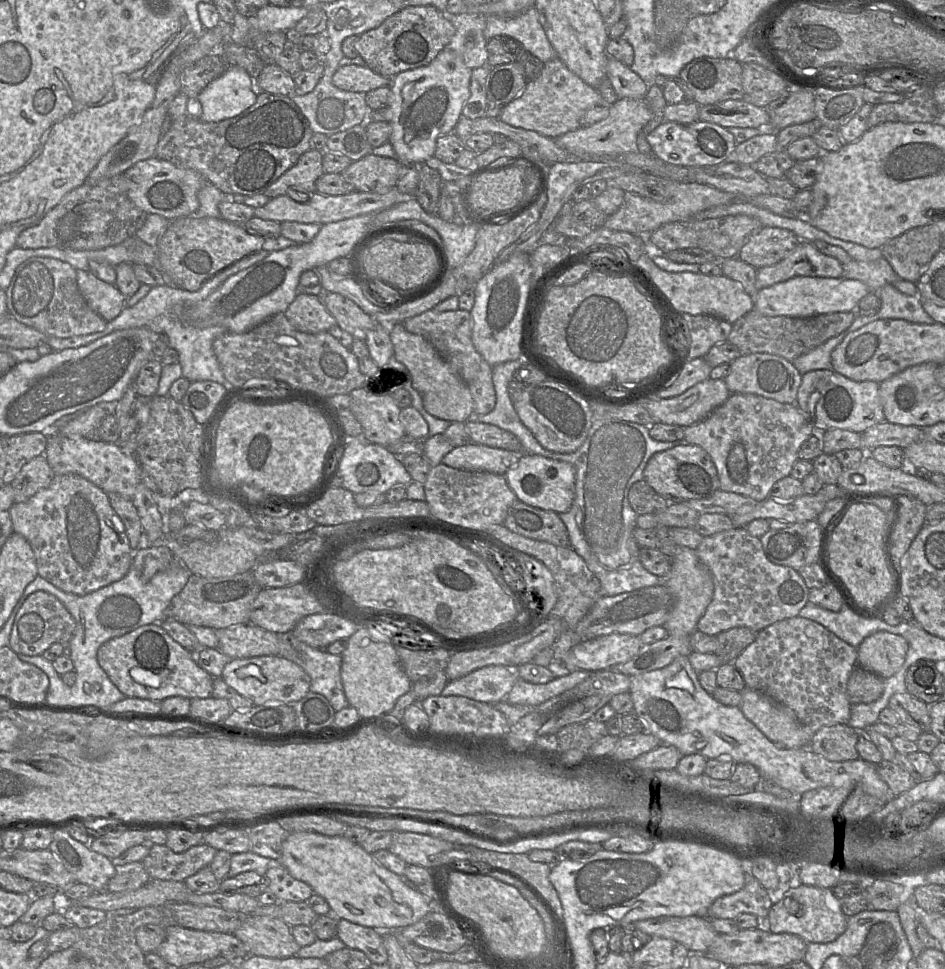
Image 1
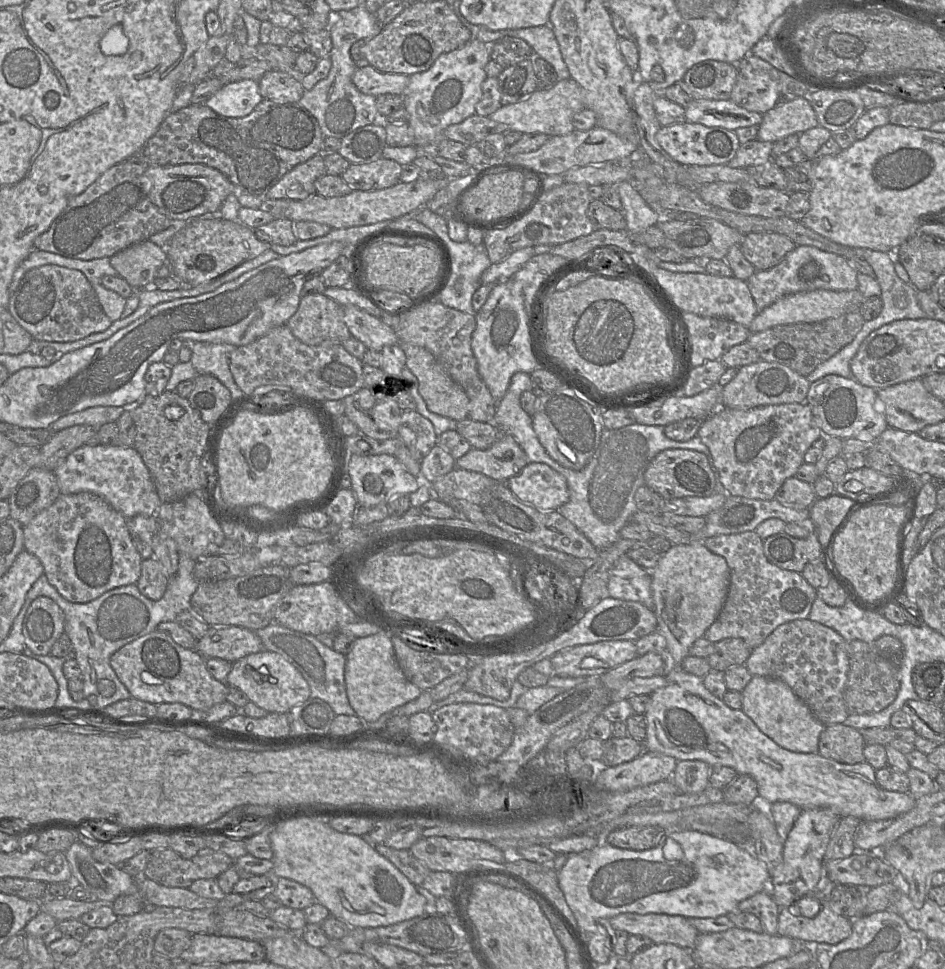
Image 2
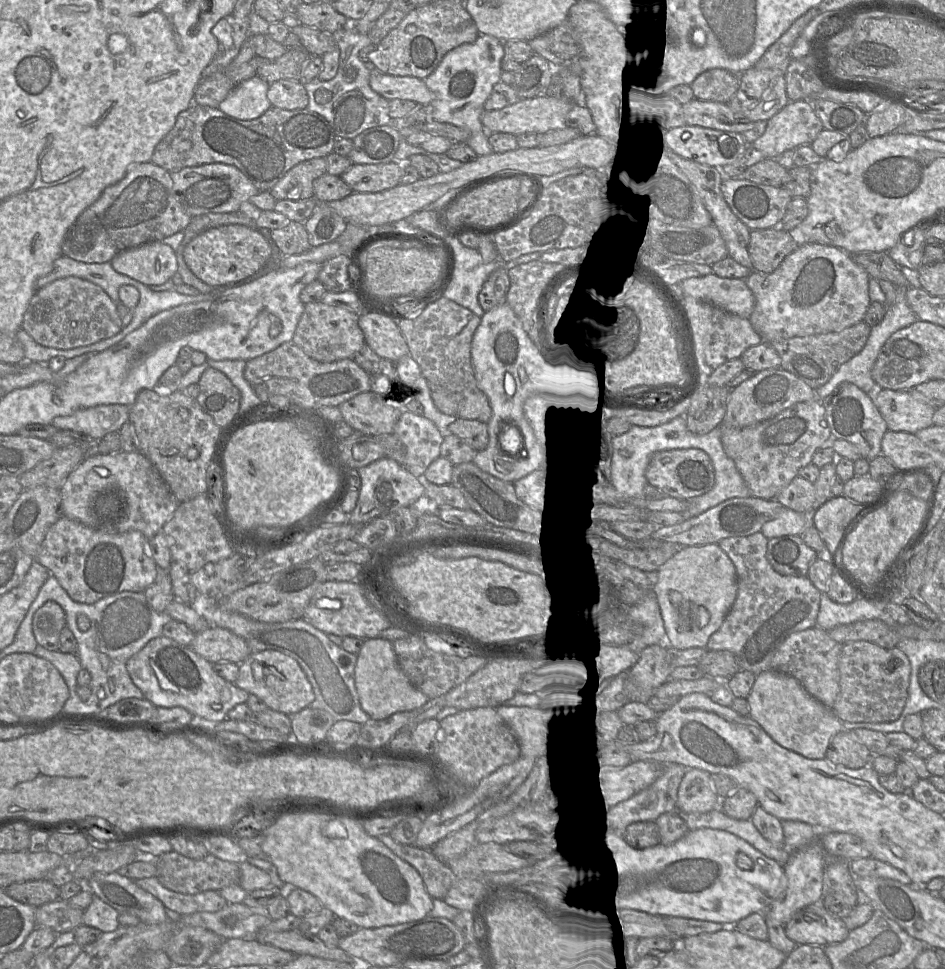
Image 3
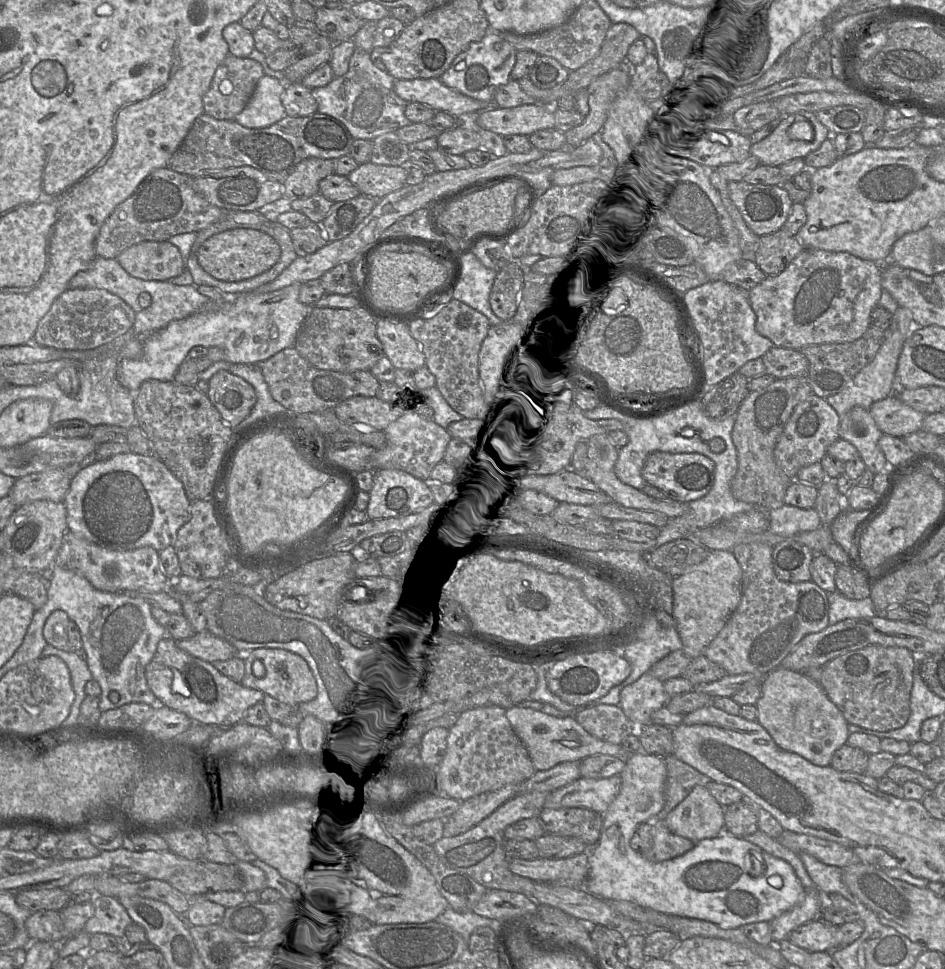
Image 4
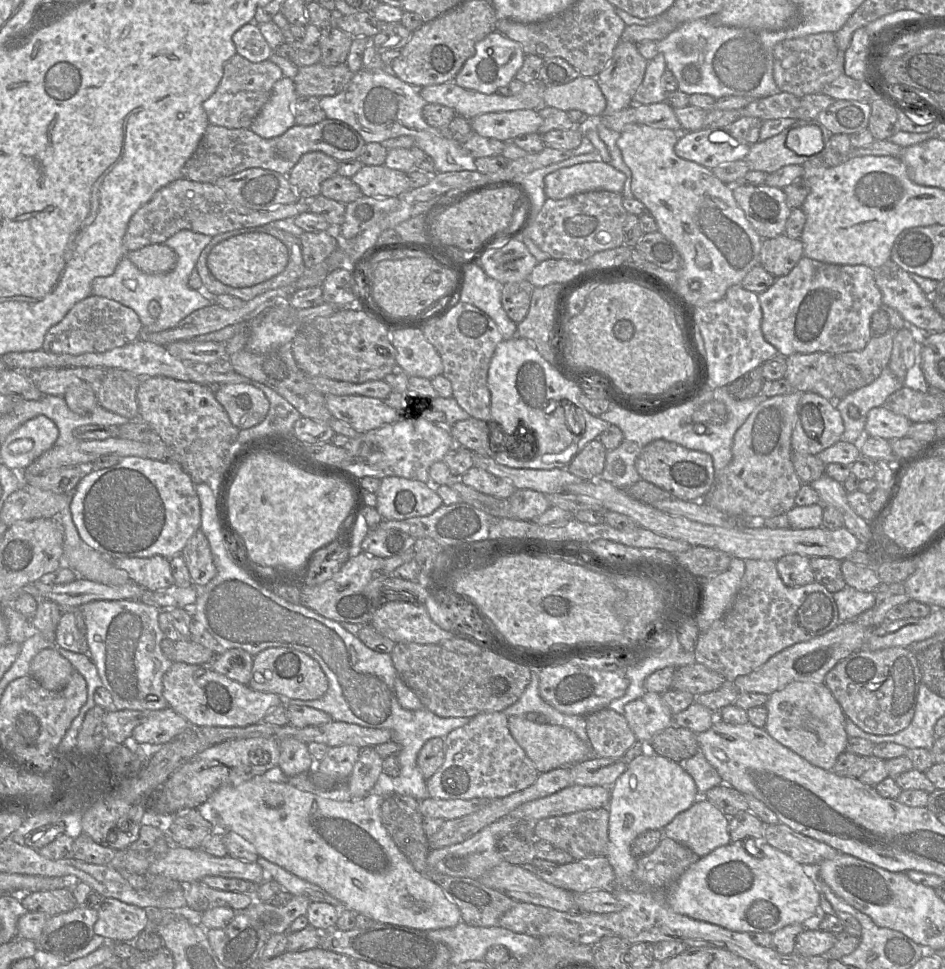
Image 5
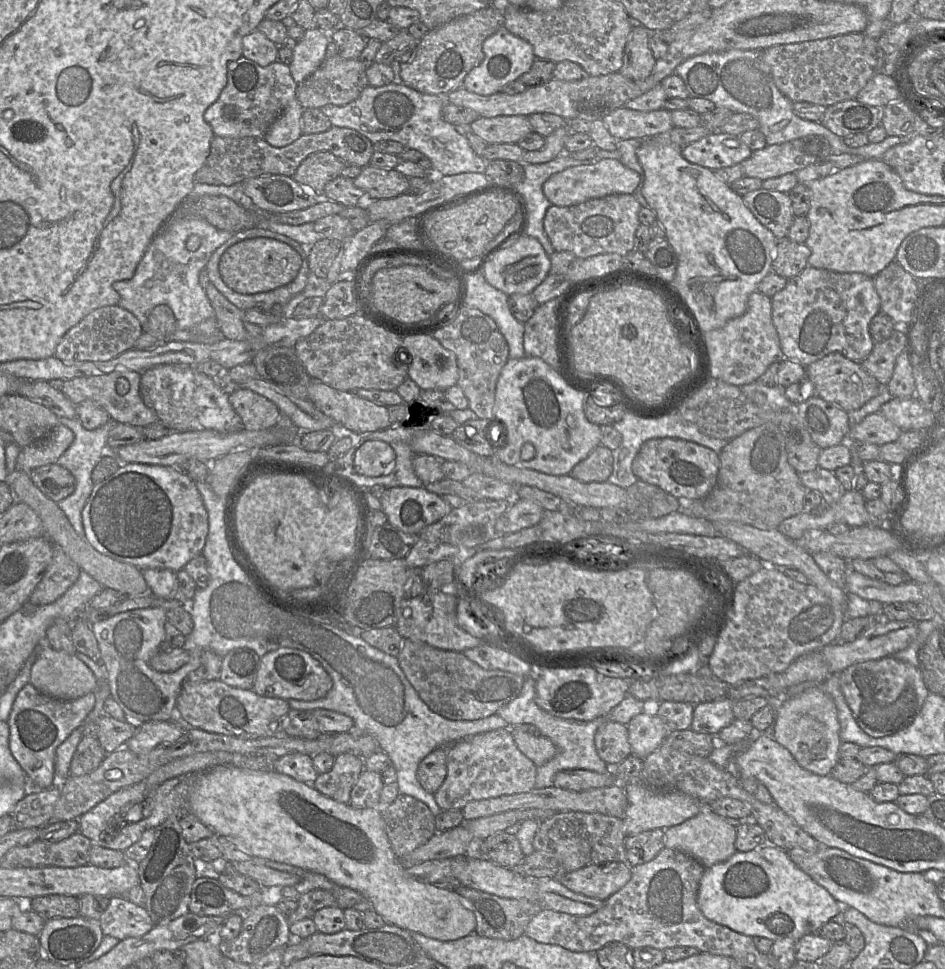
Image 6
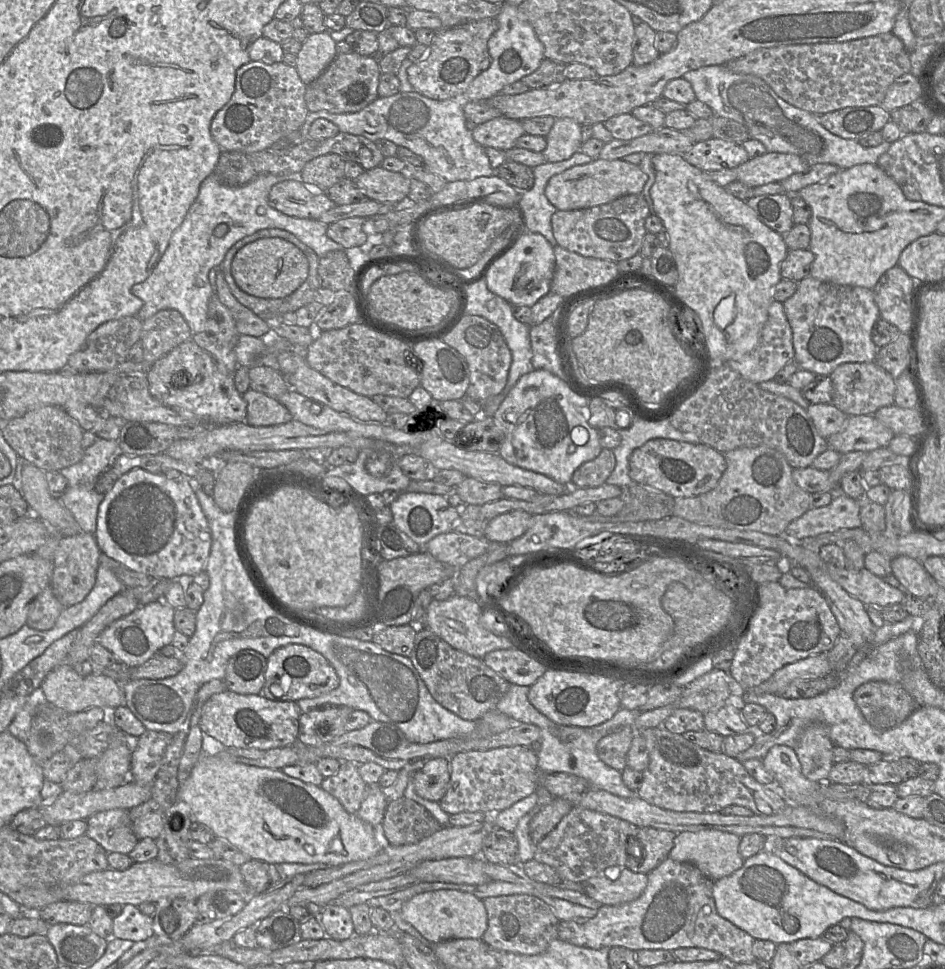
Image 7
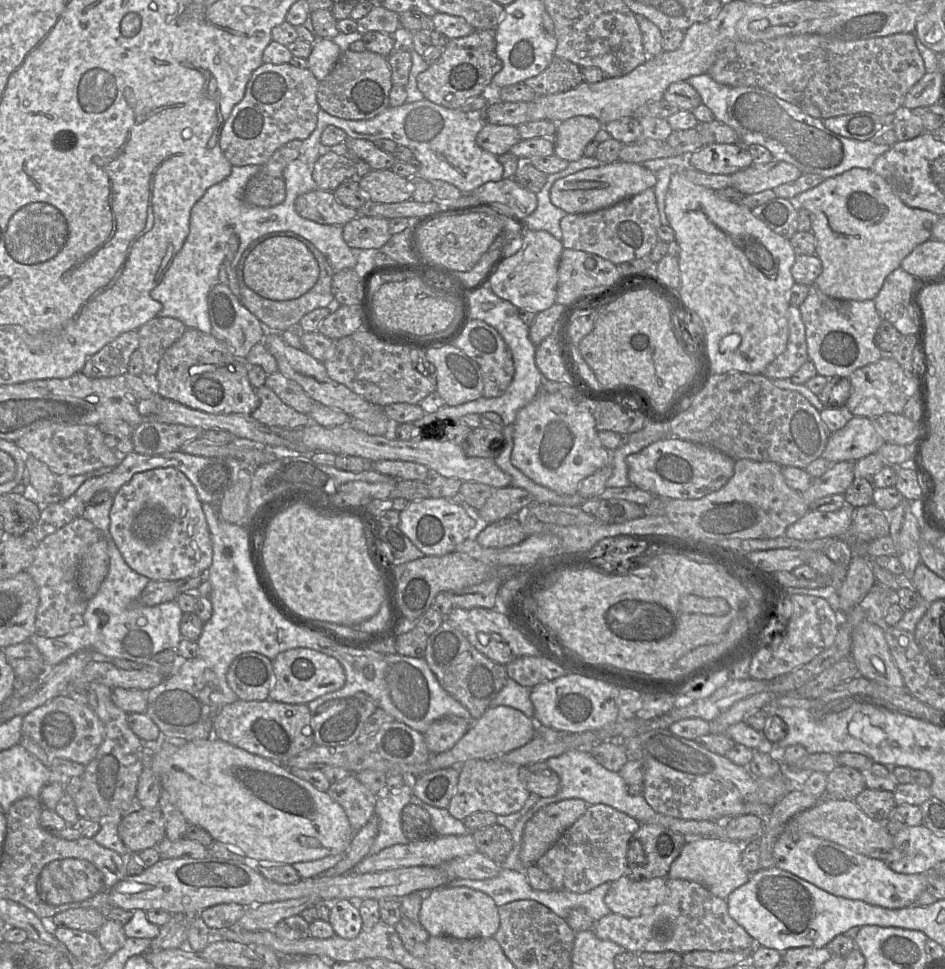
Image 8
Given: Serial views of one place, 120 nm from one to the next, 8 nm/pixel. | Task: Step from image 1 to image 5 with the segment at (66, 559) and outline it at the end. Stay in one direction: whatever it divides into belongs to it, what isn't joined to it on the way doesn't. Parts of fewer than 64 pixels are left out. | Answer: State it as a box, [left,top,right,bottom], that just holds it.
[110,556,174,591]

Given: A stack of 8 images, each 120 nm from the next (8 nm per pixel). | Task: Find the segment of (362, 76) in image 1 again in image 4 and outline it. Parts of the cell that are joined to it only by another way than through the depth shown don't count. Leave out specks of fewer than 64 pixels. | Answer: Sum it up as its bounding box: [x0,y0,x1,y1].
[393,78,494,118]

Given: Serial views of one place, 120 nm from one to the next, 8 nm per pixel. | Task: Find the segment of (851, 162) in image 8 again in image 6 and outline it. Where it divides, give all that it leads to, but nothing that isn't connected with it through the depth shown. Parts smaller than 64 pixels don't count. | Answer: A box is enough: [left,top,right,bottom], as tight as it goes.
[675,49,910,159]

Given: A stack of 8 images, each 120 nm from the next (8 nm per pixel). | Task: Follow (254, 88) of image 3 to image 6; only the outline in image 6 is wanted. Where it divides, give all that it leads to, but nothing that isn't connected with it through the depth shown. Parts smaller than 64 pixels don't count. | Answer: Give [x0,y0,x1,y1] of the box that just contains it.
[265,100,303,147]

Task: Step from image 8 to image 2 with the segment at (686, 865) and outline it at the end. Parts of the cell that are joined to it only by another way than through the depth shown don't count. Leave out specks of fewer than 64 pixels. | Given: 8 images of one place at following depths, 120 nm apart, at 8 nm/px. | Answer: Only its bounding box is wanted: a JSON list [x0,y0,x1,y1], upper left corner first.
[670,760,711,793]

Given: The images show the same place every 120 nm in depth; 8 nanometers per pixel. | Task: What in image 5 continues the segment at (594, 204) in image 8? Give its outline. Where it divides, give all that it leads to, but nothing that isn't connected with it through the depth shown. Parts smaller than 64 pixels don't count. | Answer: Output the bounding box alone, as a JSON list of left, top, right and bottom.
[544,162,625,200]

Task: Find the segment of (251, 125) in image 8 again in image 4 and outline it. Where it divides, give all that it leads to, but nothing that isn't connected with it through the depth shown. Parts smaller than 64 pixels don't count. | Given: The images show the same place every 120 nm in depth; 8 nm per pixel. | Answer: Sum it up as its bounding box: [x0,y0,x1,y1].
[203,54,265,120]

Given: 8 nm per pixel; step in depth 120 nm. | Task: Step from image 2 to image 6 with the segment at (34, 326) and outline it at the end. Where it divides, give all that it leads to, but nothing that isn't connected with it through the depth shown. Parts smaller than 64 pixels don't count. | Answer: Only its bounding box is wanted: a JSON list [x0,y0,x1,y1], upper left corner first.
[54,305,142,362]

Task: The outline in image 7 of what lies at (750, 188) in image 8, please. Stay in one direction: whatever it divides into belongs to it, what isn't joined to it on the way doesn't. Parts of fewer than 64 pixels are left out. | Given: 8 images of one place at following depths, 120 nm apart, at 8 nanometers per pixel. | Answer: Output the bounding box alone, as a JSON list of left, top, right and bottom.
[736,152,809,187]

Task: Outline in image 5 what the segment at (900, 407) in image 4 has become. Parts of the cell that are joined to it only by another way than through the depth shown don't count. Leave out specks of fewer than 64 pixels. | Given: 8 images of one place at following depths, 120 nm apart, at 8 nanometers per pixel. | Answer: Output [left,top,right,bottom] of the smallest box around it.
[864,406,912,440]

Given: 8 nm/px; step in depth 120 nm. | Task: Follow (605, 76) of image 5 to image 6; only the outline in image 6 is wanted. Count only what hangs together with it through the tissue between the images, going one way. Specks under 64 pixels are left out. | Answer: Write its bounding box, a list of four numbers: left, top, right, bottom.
[619,27,656,80]

